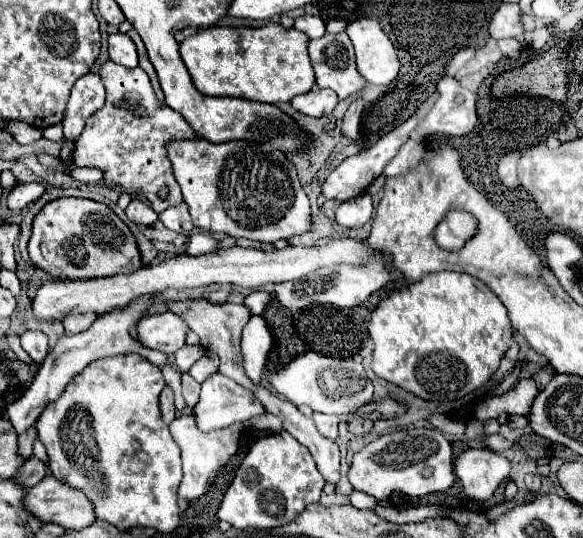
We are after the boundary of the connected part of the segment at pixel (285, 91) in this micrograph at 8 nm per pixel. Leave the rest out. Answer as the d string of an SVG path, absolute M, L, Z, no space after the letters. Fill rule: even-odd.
M267 23L255 29L207 27L187 37L179 45L179 51L195 87L203 95L227 95L277 105L291 101L295 95L311 91L315 85L307 43L309 37L305 33L285 29L279 23Z

